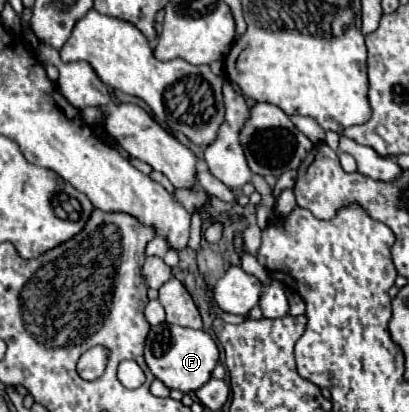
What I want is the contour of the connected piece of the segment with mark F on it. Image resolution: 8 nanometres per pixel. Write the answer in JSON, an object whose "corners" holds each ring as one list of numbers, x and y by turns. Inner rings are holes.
{"corners":[[168,322,150,328,150,334,146,338,146,348,144,348,144,358,154,378,164,382,164,386,168,386,170,390,174,388,184,394,198,390,210,380,218,356,220,356,218,346,210,338,210,334,206,334,204,330,192,330]]}

